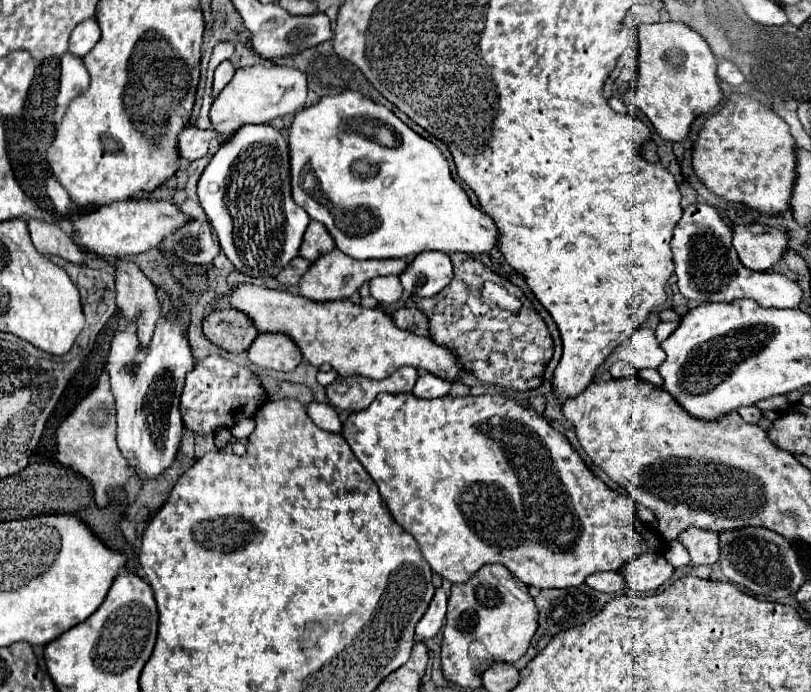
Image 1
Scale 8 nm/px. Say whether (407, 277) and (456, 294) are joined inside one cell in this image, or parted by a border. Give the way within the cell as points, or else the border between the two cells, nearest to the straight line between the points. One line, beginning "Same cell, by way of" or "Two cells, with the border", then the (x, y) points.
Two cells, with the border (410, 296), (431, 298), (433, 295), (441, 293), (445, 287), (450, 286), (451, 281), (454, 279), (454, 262), (449, 257), (449, 254)

